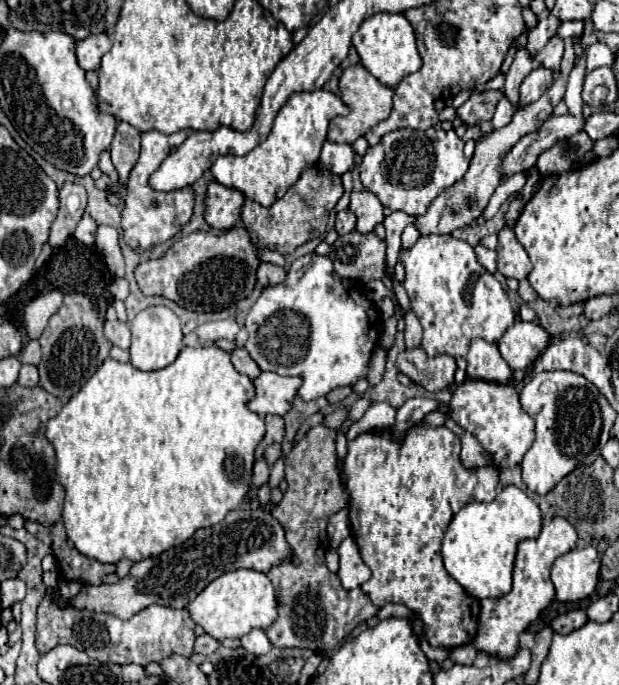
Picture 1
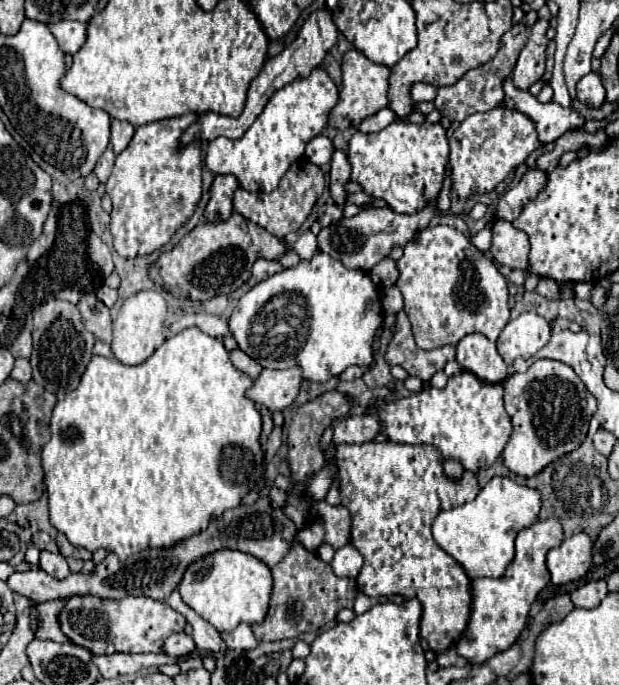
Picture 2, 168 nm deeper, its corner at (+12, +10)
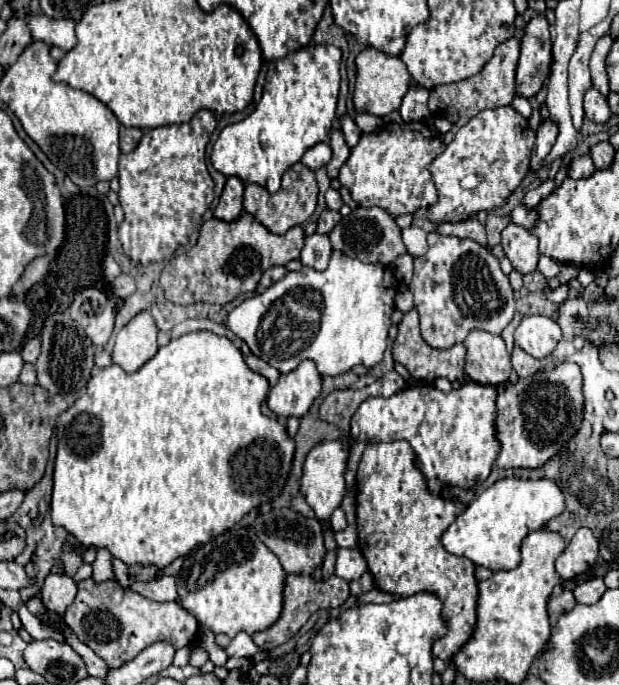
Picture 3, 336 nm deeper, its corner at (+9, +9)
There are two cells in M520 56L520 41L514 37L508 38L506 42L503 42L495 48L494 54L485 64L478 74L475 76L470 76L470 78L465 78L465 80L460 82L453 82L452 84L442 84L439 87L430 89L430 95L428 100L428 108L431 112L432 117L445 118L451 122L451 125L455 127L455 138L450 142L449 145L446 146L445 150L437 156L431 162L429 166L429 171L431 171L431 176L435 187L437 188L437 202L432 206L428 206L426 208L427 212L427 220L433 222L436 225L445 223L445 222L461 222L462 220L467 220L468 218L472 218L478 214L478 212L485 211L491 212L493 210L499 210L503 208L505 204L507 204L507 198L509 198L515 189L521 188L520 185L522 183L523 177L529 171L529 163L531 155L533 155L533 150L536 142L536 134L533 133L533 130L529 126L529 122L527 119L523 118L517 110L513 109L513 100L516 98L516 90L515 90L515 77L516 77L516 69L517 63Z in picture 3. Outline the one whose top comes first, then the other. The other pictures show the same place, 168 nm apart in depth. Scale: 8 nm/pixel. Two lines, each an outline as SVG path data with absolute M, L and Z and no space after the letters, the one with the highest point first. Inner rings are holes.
M508 38L495 48L494 54L478 74L460 82L430 89L428 108L432 117L445 118L455 128L465 126L481 110L512 105L516 98L515 77L520 56L520 41Z
M513 105L481 110L481 112L478 112L478 114L473 116L473 118L471 118L471 120L469 120L465 126L455 128L455 131L456 134L455 138L453 138L453 141L446 146L445 150L443 150L443 152L441 152L441 154L439 154L439 156L437 156L437 158L435 158L429 166L429 171L431 171L433 183L437 188L437 202L426 208L426 216L427 220L433 222L435 226L445 222L461 222L462 220L467 220L468 218L474 217L478 214L478 212L483 210L485 212L491 212L493 210L499 210L500 208L503 208L503 206L505 206L505 204L508 202L507 198L513 194L513 191L515 189L519 190L519 188L521 188L520 185L522 183L523 177L525 177L529 171L530 158L531 155L533 155L536 142L536 134L534 134L533 130L530 128L528 120L523 118L523 116L521 116L517 110L514 110Z

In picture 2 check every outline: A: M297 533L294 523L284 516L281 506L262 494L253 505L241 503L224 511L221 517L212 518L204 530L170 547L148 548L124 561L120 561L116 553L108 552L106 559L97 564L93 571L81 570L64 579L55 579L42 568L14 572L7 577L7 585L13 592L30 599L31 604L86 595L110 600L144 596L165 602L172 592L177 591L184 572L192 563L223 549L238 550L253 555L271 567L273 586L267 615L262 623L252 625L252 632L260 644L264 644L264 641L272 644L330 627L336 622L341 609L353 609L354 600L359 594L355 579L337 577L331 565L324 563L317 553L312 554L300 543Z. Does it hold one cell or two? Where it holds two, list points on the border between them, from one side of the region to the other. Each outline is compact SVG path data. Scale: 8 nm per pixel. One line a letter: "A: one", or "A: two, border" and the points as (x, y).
A: two, border (296, 535), (292, 539), (287, 553), (271, 568)

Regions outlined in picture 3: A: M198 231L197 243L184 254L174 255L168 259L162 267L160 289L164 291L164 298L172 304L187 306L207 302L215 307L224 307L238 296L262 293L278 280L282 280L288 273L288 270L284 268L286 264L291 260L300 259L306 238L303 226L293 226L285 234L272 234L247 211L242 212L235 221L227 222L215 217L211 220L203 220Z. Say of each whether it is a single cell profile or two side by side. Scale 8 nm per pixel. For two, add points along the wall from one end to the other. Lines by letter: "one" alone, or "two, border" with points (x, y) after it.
A: two, border (284, 266), (271, 266), (258, 281), (255, 288), (256, 292)

